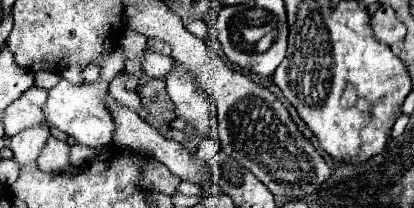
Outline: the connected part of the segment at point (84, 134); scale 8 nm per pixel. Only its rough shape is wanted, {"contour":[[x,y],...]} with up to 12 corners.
{"contour":[[123,52],[103,58],[95,82],[49,90],[47,122],[77,144],[109,144],[115,120],[107,86]]}

